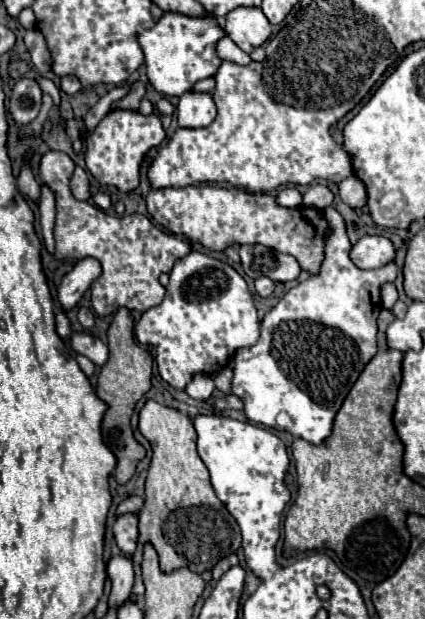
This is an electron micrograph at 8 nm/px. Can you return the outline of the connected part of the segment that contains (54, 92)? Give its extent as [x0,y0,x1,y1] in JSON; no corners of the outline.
[37,77,60,105]

